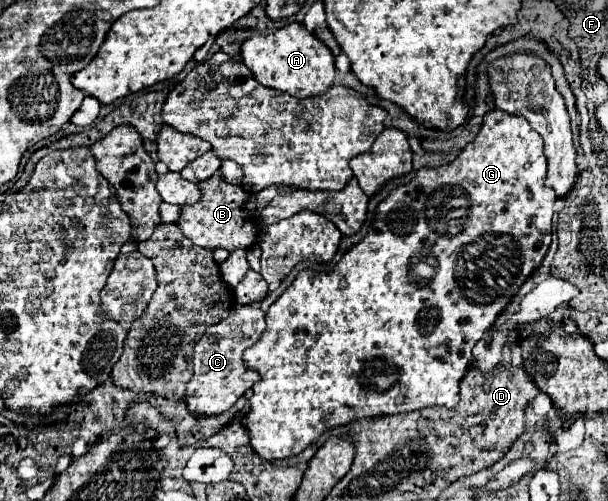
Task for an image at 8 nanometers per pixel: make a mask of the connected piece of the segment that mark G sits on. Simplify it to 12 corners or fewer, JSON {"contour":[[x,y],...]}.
{"contour":[[490,110],[304,270],[244,352],[284,460],[454,408],[552,242],[540,134]]}

